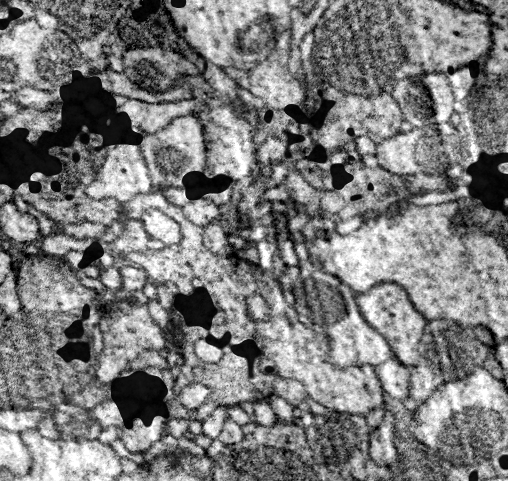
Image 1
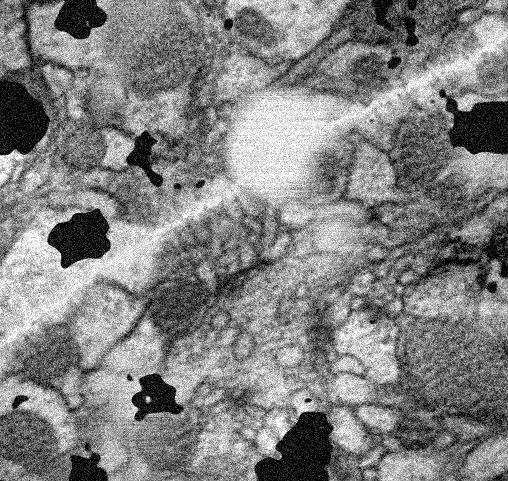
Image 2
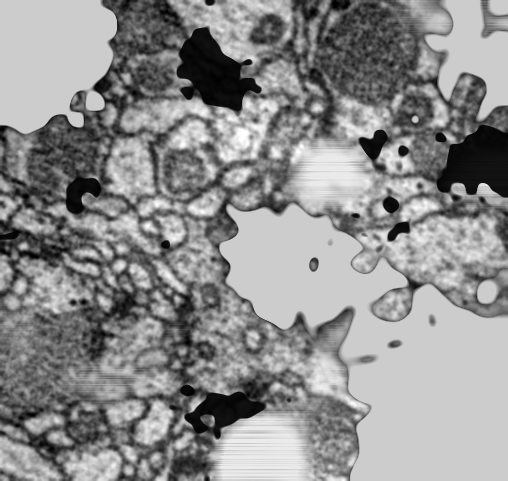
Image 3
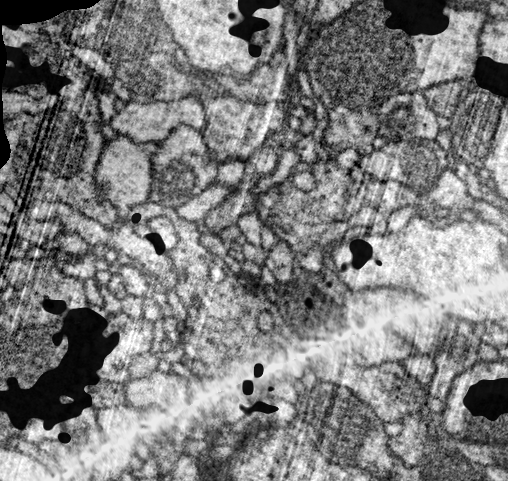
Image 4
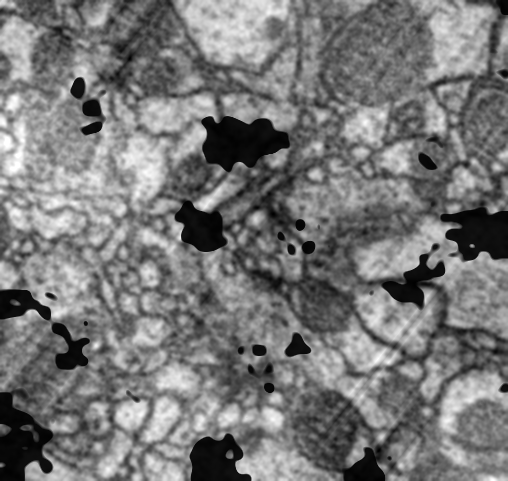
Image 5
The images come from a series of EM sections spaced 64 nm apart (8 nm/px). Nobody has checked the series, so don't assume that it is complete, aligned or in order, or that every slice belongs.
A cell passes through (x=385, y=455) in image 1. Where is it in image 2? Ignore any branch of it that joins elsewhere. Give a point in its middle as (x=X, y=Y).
(x=113, y=454)

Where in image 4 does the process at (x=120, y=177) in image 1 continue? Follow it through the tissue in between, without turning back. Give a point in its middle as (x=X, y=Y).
(x=125, y=173)

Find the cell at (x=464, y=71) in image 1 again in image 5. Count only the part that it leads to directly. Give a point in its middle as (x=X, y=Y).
(x=454, y=96)

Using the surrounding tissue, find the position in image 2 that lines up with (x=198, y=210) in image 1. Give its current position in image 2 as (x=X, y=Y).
(x=300, y=216)

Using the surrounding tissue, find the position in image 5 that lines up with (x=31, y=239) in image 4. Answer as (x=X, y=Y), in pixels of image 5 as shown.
(x=43, y=233)

